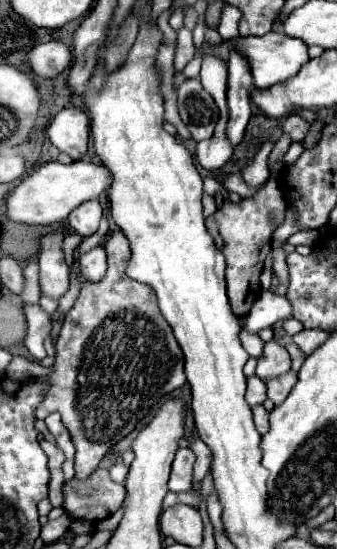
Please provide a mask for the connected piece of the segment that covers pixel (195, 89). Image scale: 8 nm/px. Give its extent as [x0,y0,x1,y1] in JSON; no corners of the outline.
[177,78,219,142]

